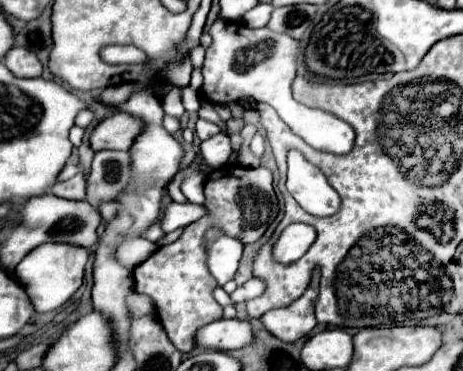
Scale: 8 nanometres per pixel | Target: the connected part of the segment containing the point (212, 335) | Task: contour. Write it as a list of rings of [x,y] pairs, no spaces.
[[[220,319],[202,327],[196,335],[198,347],[204,349],[220,349],[220,351],[234,351],[254,343],[256,335],[252,331],[250,321],[240,319]]]

